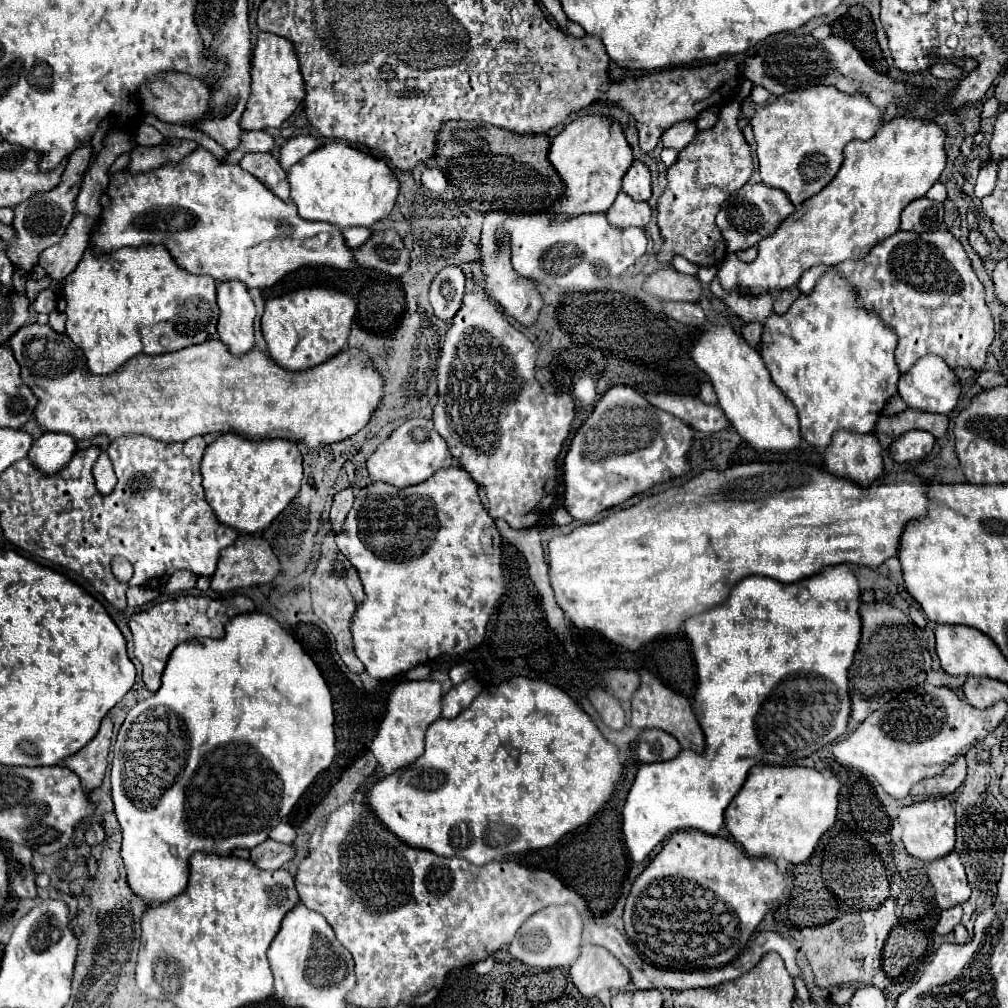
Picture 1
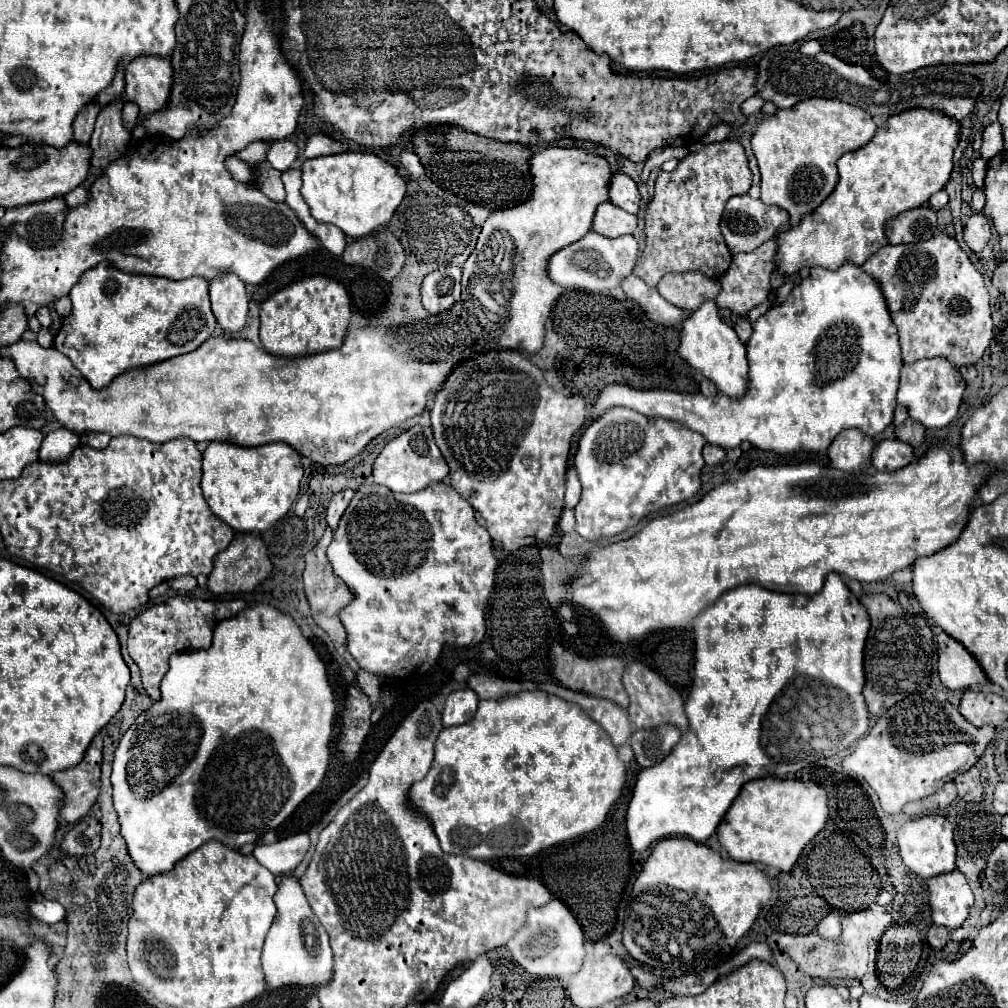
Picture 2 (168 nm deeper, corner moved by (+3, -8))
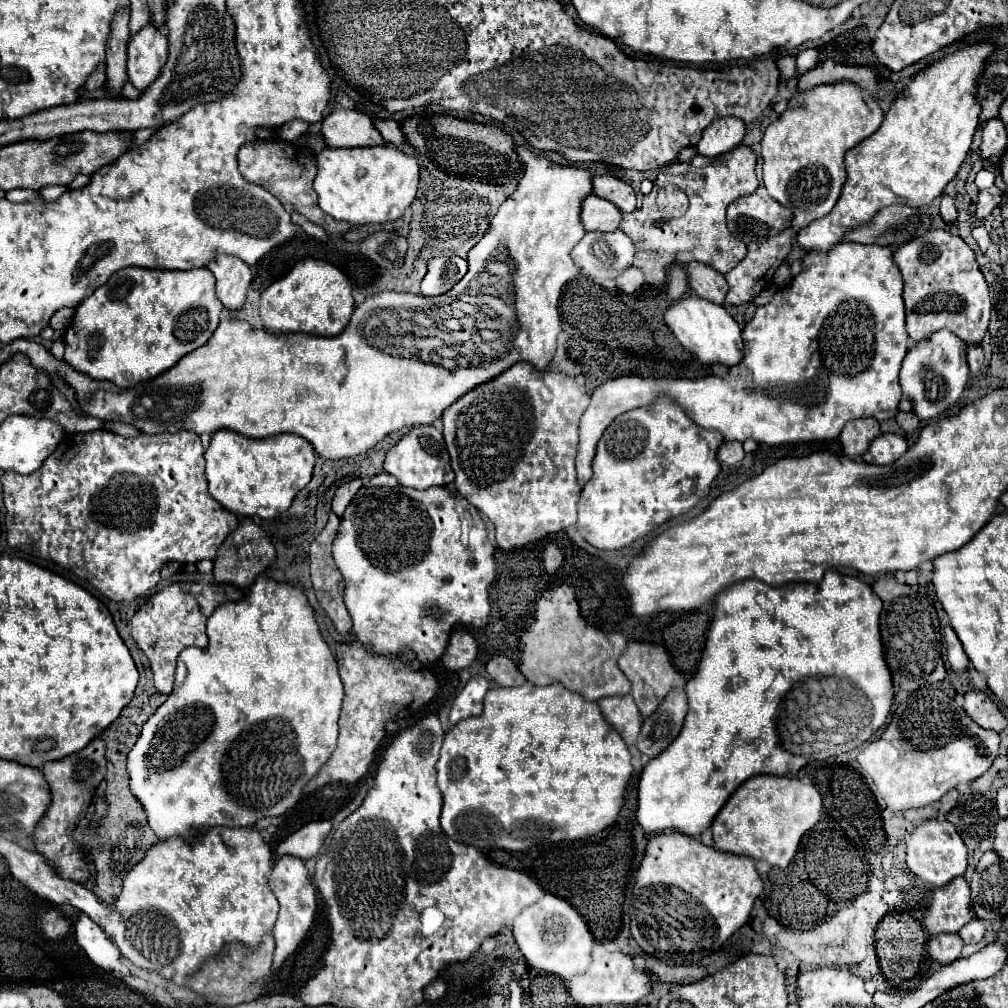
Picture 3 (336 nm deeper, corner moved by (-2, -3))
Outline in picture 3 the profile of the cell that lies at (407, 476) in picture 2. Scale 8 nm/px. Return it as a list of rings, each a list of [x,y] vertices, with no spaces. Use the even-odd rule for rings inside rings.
[[[437,425],[413,427],[397,445],[393,445],[385,457],[385,471],[395,475],[401,485],[413,489],[429,489],[429,487],[445,487],[455,479],[455,473],[449,463],[449,455],[445,449],[443,435]]]

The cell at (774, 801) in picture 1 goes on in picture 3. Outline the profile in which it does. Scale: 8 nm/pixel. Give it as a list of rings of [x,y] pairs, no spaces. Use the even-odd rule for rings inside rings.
[[[773,775],[751,777],[729,797],[725,807],[721,807],[721,811],[715,815],[711,825],[715,849],[725,853],[735,853],[735,855],[747,855],[751,859],[765,859],[769,865],[785,869],[795,857],[801,837],[807,833],[797,829],[811,829],[821,819],[821,807],[823,807],[821,795],[811,783],[801,783],[799,779],[773,777]]]

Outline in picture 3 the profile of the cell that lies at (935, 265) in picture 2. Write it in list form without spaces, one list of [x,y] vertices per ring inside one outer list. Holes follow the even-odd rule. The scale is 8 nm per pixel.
[[[945,229],[927,231],[923,237],[917,237],[901,245],[895,251],[895,263],[901,269],[903,281],[905,281],[903,299],[905,299],[905,309],[907,309],[907,333],[913,341],[919,341],[927,337],[929,333],[943,329],[943,327],[951,329],[967,345],[979,343],[983,339],[987,325],[989,325],[989,317],[991,317],[991,297],[989,297],[985,277],[979,271],[975,253],[969,249],[969,245],[959,235],[951,235]]]

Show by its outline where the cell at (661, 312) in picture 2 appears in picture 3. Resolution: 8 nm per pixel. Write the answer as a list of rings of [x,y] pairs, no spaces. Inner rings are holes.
[[[629,267],[625,273],[621,273],[617,279],[615,279],[617,287],[625,293],[635,293],[639,291],[643,285],[645,285],[645,279],[643,279],[643,273],[637,269],[637,267]]]

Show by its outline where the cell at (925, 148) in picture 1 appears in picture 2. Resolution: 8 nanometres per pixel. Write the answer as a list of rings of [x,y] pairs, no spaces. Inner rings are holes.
[[[916,108],[890,116],[888,122],[876,130],[876,136],[870,140],[870,144],[862,146],[860,150],[846,152],[838,160],[840,180],[834,192],[826,198],[826,202],[820,204],[816,212],[804,216],[804,220],[800,220],[796,228],[784,230],[776,236],[776,244],[778,244],[774,256],[776,272],[782,276],[792,276],[800,268],[820,266],[828,270],[838,270],[844,262],[860,266],[878,248],[888,244],[888,238],[884,234],[888,220],[896,218],[900,212],[926,204],[932,194],[944,188],[952,172],[952,152],[956,144],[958,144],[958,122],[950,120],[940,112]]]

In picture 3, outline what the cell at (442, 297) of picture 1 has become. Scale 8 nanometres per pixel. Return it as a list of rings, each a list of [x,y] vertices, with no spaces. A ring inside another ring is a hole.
[[[431,257],[429,259],[429,271],[421,281],[421,295],[433,297],[449,291],[455,283],[463,279],[467,273],[467,261],[463,257]]]

